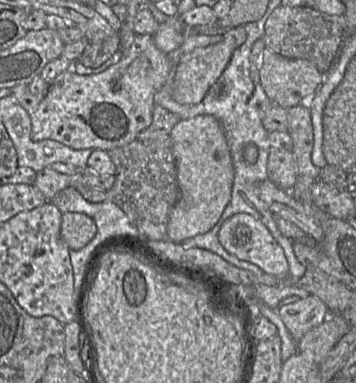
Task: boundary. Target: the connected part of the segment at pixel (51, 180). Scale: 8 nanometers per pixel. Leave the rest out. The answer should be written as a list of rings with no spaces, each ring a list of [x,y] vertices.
[[[168,134],[168,139],[157,140],[153,144],[143,144],[134,140],[109,150],[108,154],[116,167],[115,183],[109,191],[85,186],[83,172],[78,172],[78,169],[73,175],[65,175],[50,167],[37,172],[33,186],[44,195],[48,202],[60,191],[73,187],[91,203],[114,203],[123,210],[130,222],[147,241],[168,241],[167,223],[170,213],[180,197],[170,134]]]

